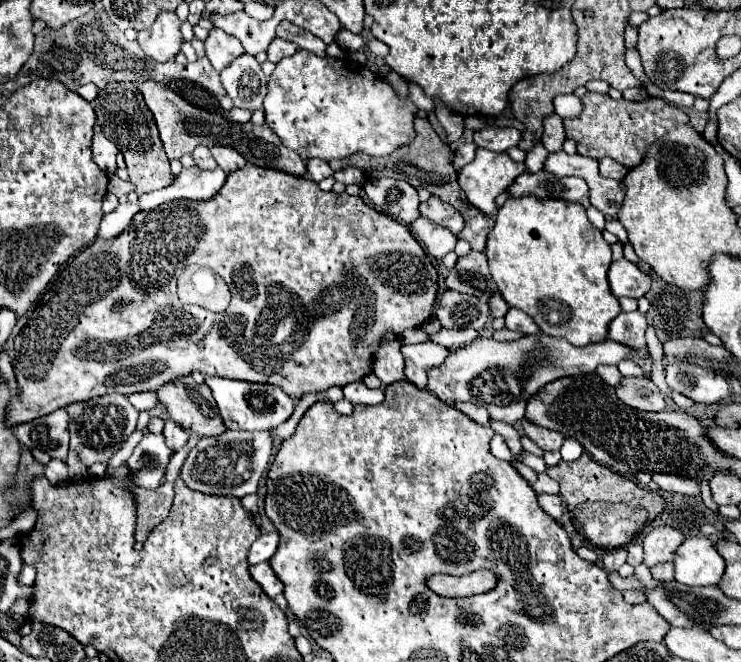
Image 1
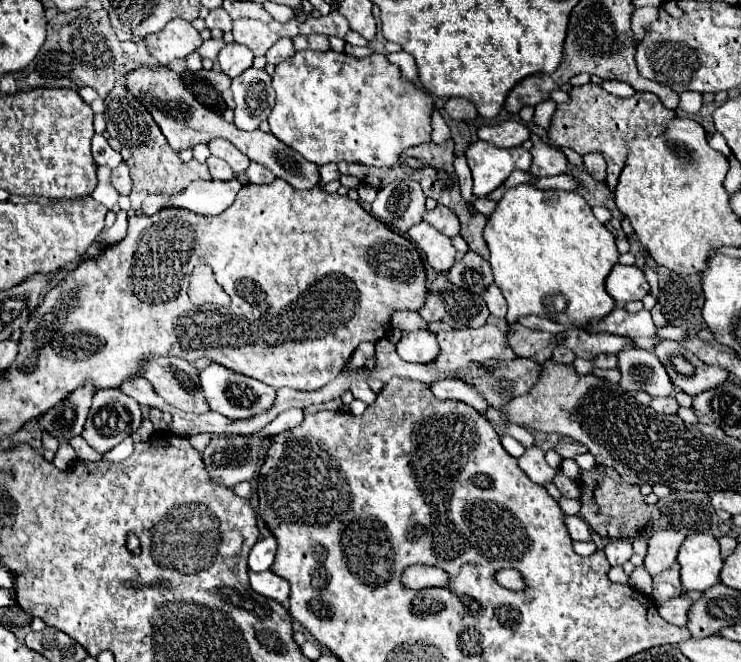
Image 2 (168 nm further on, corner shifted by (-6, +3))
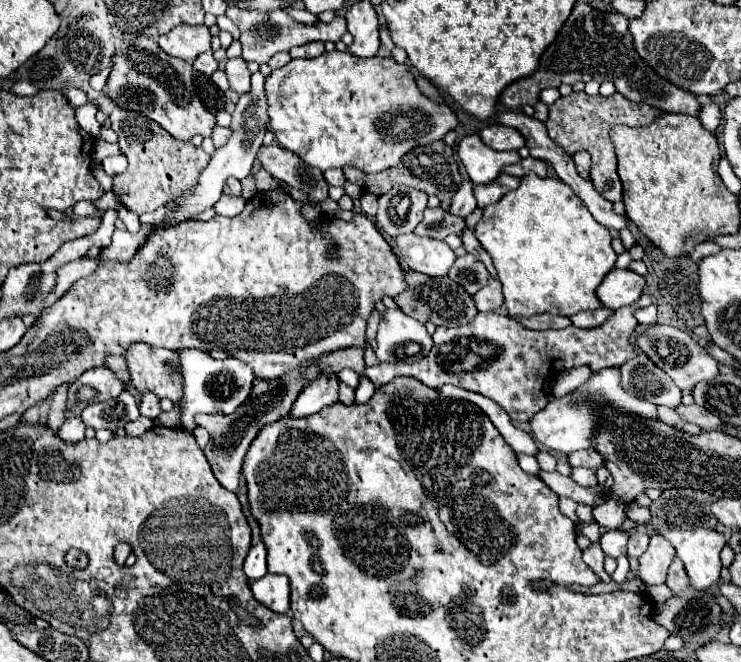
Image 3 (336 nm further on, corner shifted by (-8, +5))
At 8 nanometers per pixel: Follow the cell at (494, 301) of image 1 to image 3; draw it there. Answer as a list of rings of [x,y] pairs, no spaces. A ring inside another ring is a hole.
[[[490,278],[488,284],[478,290],[474,296],[474,304],[478,308],[478,312],[490,312],[490,310],[498,310],[504,304],[504,296],[502,296],[502,288],[500,282],[496,278]]]

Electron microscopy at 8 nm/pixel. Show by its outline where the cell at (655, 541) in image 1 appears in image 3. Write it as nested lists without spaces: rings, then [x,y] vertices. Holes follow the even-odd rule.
[[[652,536],[648,550],[638,558],[638,578],[646,586],[664,584],[672,558],[674,558],[674,546],[662,536]]]

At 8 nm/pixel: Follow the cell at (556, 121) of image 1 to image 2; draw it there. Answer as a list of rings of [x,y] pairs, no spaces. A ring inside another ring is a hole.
[[[546,100],[546,102],[538,104],[538,106],[536,106],[536,114],[534,114],[534,122],[536,122],[540,128],[548,130],[554,112],[556,112],[556,102],[554,102],[554,100]]]

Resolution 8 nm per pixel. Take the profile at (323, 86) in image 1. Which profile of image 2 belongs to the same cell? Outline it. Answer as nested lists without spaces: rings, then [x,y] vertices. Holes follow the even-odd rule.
[[[302,50],[276,66],[272,74],[272,88],[276,90],[276,106],[268,116],[270,132],[316,166],[342,160],[378,168],[394,166],[404,150],[430,140],[430,110],[434,106],[432,96],[416,84],[402,80],[398,68],[392,66],[384,54],[354,58],[334,50]]]

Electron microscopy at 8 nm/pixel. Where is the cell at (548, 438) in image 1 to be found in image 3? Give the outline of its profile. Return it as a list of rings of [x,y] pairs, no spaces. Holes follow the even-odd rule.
[[[594,448],[590,450],[580,450],[580,452],[572,452],[568,456],[570,466],[582,466],[582,468],[590,468],[590,470],[598,470],[604,466],[604,458],[600,452],[596,452]]]

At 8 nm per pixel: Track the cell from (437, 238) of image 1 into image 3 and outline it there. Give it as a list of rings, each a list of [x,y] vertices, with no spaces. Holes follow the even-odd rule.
[[[416,234],[396,236],[392,238],[390,246],[402,266],[426,276],[446,276],[456,258],[446,242],[422,238]]]

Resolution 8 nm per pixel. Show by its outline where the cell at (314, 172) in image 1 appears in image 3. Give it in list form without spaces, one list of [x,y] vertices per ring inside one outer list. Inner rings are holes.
[[[330,168],[324,172],[324,178],[330,186],[344,186],[346,184],[346,178],[344,178],[344,172],[340,168]]]

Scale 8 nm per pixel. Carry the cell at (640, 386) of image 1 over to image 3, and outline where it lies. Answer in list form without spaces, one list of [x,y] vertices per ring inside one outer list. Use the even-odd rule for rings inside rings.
[[[680,404],[680,406],[676,408],[676,412],[678,412],[684,420],[688,420],[688,422],[700,426],[704,432],[716,430],[716,428],[722,426],[722,420],[720,420],[718,416],[714,416],[710,410],[702,408],[702,406],[698,406],[698,404],[692,404],[692,406]]]

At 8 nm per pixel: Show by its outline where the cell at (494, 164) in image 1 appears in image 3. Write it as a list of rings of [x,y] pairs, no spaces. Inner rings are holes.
[[[478,134],[464,136],[458,144],[458,156],[474,184],[490,184],[508,164],[518,164],[518,152],[496,152],[486,146]]]

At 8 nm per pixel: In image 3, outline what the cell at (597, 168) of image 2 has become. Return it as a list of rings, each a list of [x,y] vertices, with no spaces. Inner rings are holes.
[[[578,152],[578,154],[572,156],[572,160],[574,160],[574,166],[576,166],[578,174],[582,178],[588,178],[590,176],[590,154],[588,152]]]

